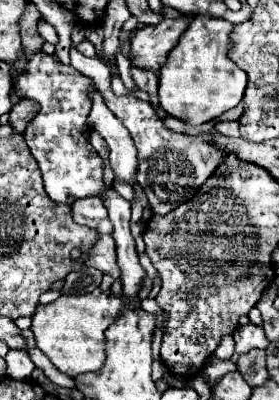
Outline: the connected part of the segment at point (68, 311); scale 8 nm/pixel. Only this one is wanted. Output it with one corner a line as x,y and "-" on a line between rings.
95,289
87,295
59,297
53,303
37,305
33,315
33,333
37,347
49,357
49,361
65,375
77,377
81,373
97,371
105,363
105,329
119,315
123,301
111,297
109,291

